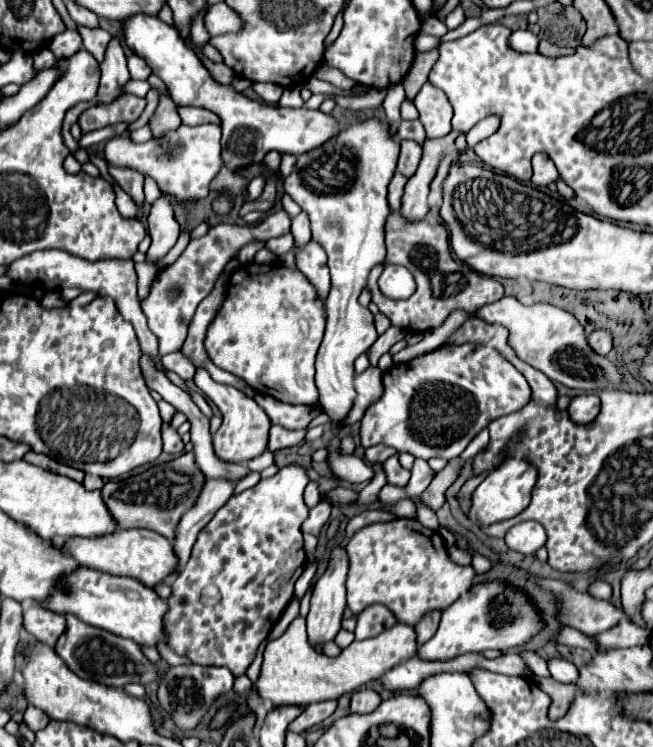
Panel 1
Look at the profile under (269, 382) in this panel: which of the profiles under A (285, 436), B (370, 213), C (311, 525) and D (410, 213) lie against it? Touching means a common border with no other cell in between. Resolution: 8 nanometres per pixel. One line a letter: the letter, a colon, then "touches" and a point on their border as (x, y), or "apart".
A: apart
B: touches (317, 352)
C: apart
D: apart

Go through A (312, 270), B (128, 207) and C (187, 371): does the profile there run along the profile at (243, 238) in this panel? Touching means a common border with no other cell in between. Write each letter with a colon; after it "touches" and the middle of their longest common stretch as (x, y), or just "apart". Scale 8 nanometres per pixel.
A: apart
B: apart
C: touches (170, 352)

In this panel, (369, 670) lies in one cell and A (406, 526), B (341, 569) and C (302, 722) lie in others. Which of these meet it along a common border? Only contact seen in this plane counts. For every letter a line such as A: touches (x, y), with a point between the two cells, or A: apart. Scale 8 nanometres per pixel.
A: touches (405, 623)
B: touches (307, 634)
C: touches (320, 701)

